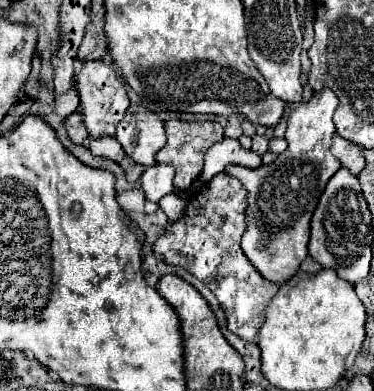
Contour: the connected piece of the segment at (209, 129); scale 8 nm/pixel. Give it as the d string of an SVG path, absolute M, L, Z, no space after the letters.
M171 119L165 123L165 133L167 133L167 143L165 147L157 153L157 163L167 163L175 167L175 179L173 185L177 189L187 189L201 173L203 169L203 155L209 149L209 145L217 143L223 139L223 127L217 121L203 121L203 123L187 123L181 119Z

